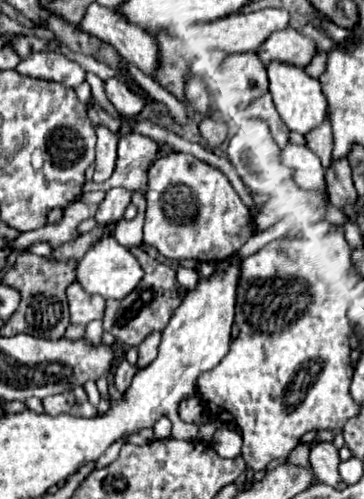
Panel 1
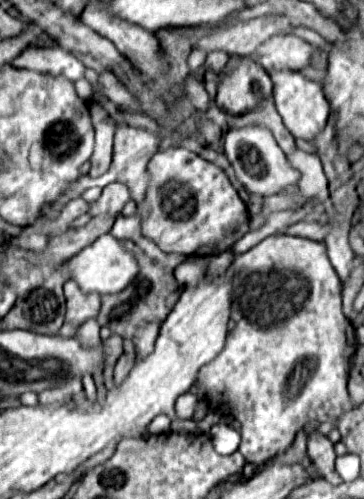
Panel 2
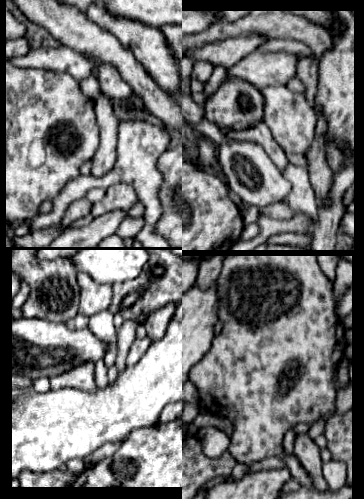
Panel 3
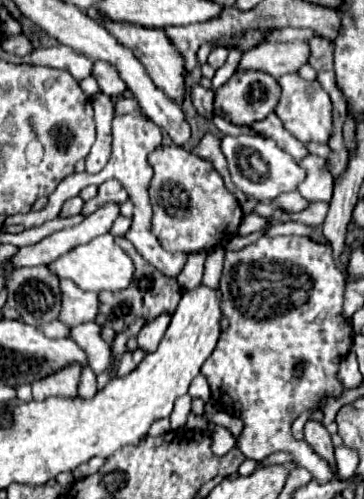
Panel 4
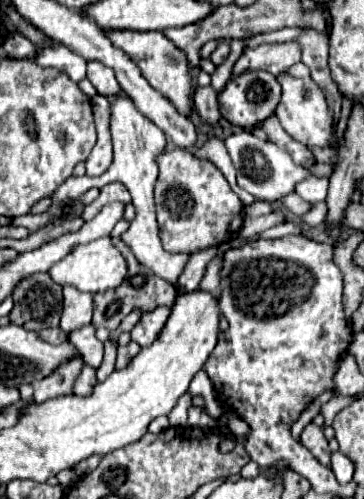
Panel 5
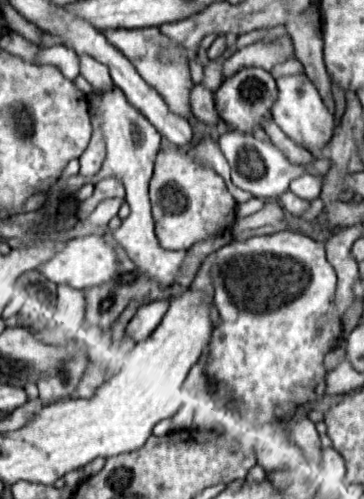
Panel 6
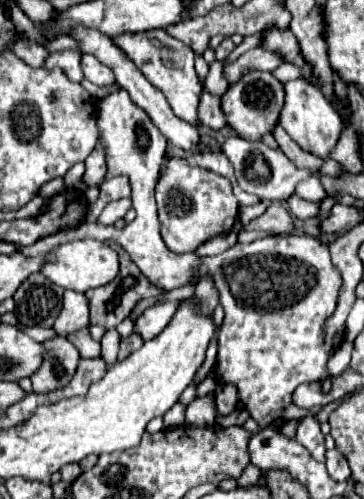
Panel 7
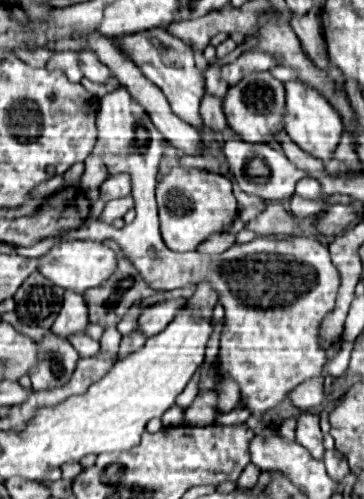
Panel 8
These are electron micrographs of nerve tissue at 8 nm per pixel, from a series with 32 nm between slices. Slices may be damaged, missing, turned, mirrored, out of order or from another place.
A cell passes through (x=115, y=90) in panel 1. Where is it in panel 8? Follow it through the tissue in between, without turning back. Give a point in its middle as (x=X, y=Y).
(x=92, y=68)

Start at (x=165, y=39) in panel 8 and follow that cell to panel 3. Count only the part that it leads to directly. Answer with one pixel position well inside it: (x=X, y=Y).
(x=149, y=45)

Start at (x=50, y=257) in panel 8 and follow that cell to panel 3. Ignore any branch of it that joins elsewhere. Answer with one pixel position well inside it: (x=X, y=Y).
(x=116, y=258)

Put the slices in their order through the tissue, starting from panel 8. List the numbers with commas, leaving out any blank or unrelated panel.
8, 7, 6, 5, 4, 3, 2, 1

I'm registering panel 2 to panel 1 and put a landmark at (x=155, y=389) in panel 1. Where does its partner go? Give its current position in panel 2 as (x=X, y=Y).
(x=153, y=385)

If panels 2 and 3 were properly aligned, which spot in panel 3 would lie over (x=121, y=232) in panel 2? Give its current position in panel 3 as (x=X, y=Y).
(x=128, y=232)

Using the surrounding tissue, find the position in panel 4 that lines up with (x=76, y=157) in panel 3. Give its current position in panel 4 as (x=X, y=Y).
(x=73, y=155)

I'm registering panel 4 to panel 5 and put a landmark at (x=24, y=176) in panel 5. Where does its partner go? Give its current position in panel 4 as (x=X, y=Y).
(x=24, y=175)

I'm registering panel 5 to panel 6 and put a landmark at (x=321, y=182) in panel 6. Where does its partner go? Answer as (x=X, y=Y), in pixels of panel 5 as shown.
(x=327, y=185)

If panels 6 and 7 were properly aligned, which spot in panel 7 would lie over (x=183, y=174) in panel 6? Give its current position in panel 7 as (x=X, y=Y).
(x=189, y=177)

